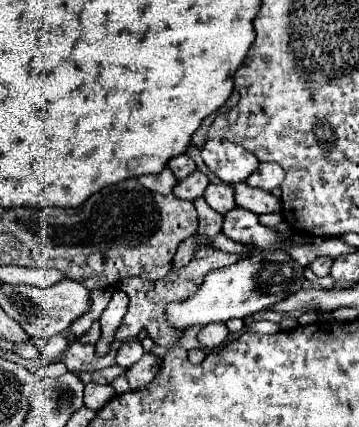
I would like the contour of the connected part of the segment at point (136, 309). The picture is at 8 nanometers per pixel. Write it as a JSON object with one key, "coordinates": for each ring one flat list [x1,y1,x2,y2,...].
{"coordinates":[[200,247,194,255,194,259,180,271,170,271,164,279,158,281,148,281,148,279,140,279,140,277,132,277,132,279,124,279,124,283,118,285,118,289,122,289,128,297,130,297,130,307,128,313,122,321,122,325,118,327,118,341,126,341,136,337,140,331,146,331,148,337,162,347,170,347,174,345,180,337,182,331,176,331,176,327,170,327,166,321,166,305,174,303,174,301,186,301,188,297,192,297,192,293,198,291,198,287,202,285,204,277,208,271,212,269,220,269,224,265,231,265,240,259,238,255,231,255,212,249,212,247]]}

